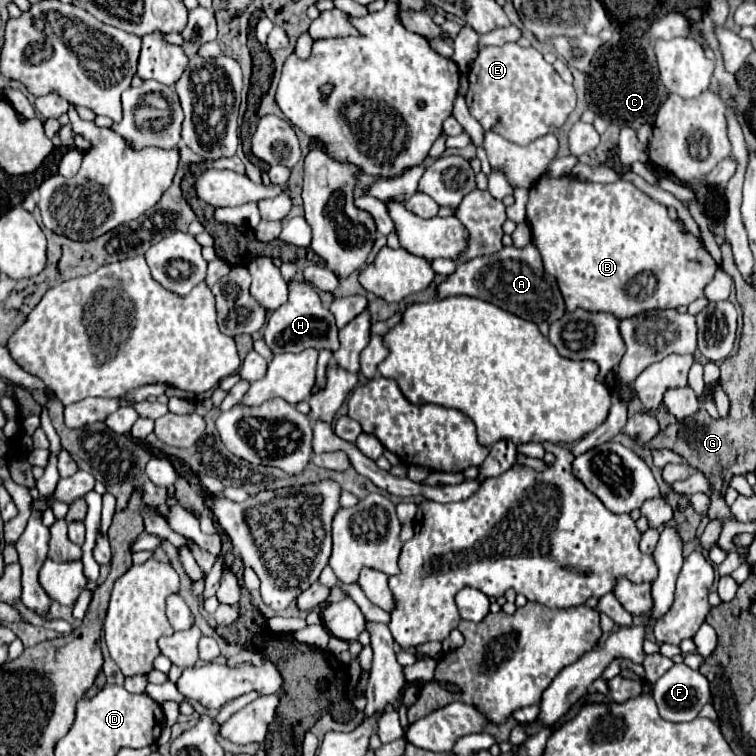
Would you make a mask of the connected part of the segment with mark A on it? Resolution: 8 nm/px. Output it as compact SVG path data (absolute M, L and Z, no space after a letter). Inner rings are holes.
M511 245L511 247L503 247L499 253L493 253L491 257L477 257L467 263L459 263L457 271L449 275L449 279L441 283L437 291L439 299L449 295L469 295L489 301L537 325L543 321L547 323L559 321L565 315L565 301L557 287L557 279L543 269L539 251L533 245L527 245L523 249Z

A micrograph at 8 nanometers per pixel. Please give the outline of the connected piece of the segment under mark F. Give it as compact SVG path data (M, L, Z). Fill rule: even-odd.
M685 663L673 665L653 685L653 699L667 721L693 721L709 695L709 681Z

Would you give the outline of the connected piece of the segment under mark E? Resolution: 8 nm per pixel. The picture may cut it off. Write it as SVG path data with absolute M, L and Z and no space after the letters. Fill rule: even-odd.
M505 43L501 47L491 45L479 51L477 59L471 63L469 69L469 91L465 99L471 115L483 125L485 131L495 131L517 145L527 145L533 139L547 135L553 129L559 129L567 121L569 113L575 109L573 85L565 83L553 69L553 65L549 65L537 49L521 47L519 43Z

